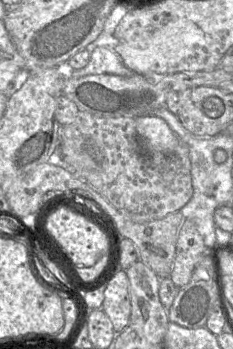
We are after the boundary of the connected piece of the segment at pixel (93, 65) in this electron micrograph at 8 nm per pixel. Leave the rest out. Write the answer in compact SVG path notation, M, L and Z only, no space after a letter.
M97 47L91 52L89 63L82 69L73 70L71 77L80 78L95 74L131 76L134 72L124 65L112 48Z

